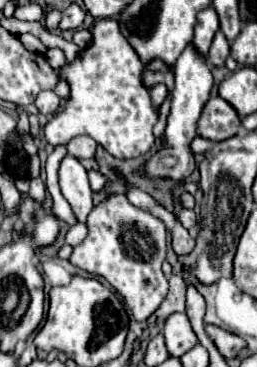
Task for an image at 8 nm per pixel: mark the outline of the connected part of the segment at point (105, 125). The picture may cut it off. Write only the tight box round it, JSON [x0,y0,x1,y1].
[45,19,169,159]

